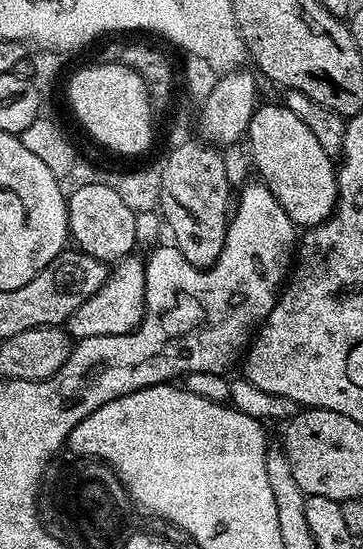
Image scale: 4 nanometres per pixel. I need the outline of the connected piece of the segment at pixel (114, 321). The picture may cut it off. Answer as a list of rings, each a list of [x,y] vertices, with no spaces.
[[[129,257],[119,260],[109,270],[108,280],[68,318],[66,330],[73,340],[103,335],[129,335],[144,319],[144,259]]]

